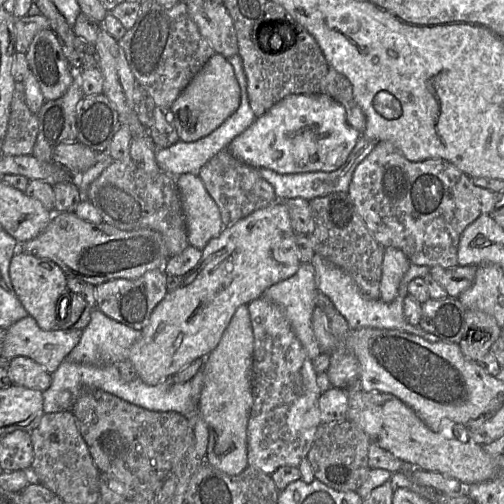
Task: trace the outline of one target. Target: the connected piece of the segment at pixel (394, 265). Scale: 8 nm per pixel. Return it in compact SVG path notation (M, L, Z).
M385 248L380 280L380 299L383 302L390 303L395 300L400 282L410 265L411 262L400 249Z

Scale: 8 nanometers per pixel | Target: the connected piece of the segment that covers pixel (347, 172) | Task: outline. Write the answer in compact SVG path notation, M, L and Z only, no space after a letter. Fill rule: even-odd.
M361 136L345 164L331 172L314 171L280 174L267 168L259 168L258 170L262 177L273 186L278 200L284 201L292 198L304 198L310 201L314 198L326 196L335 192L348 192L356 167L372 152L377 144L377 141Z

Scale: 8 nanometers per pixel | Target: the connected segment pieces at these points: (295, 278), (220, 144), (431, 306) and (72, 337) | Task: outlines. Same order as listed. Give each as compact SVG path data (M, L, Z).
M306 262L300 264L293 276L272 285L262 295L283 309L311 360L322 353L312 328L312 315L318 292L315 269L310 262Z
M239 55L226 58L234 68L234 73L240 86L241 102L239 108L216 130L197 141L185 142L180 140L168 148L158 148L155 154L155 158L163 172L166 172L174 177L184 173L199 175L201 168L211 158L213 158L220 151L227 149L230 142L243 131L245 131L256 120L257 116L252 110L248 99L247 80L242 59Z
M450 296L421 303L419 327L446 342L458 344L466 336L466 309Z
M27 316L6 329L1 362L7 363L15 357L24 356L32 359L52 374L80 342L82 335L83 330L81 329L43 330L33 317Z

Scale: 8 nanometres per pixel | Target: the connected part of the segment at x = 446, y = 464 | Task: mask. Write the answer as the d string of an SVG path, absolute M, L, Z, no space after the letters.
M359 385L345 389L348 395L347 420L360 427L371 439L373 444L391 452L394 456L414 468L439 472L461 482L463 486L485 482L499 475L499 468L483 450L481 445L467 442L468 438L449 438L444 434L431 430L411 409L399 398L389 393L365 391Z

